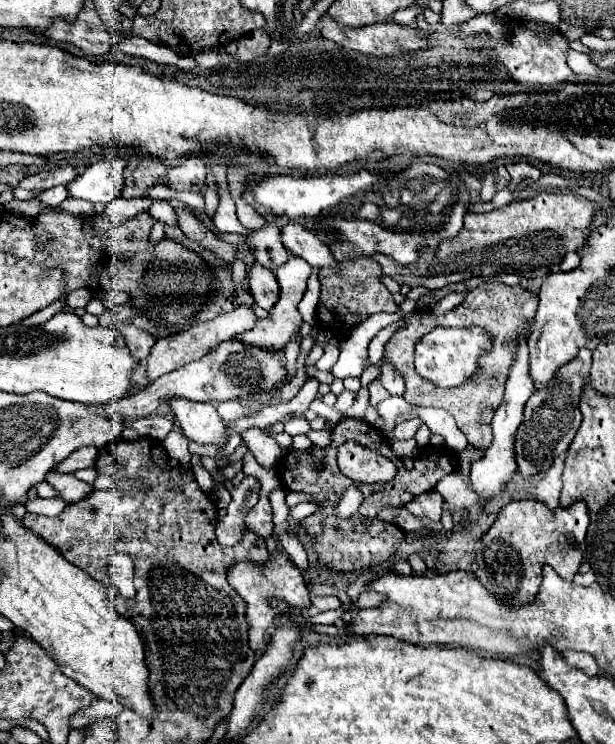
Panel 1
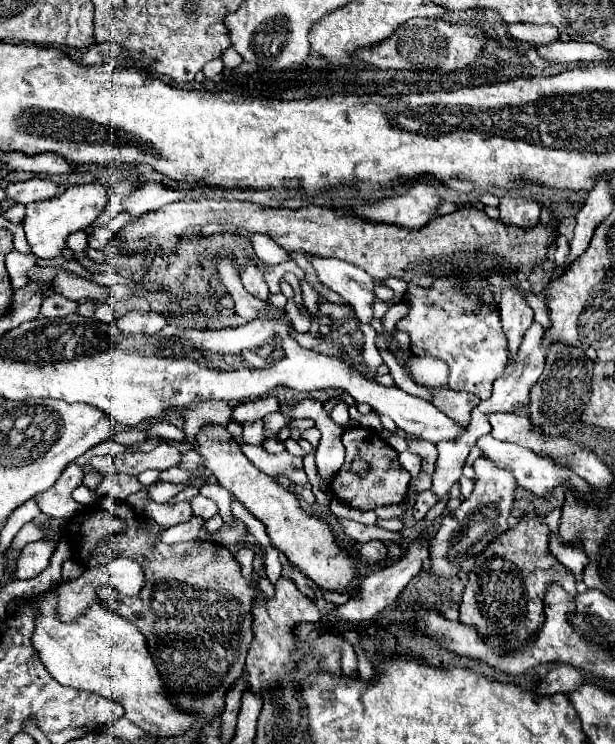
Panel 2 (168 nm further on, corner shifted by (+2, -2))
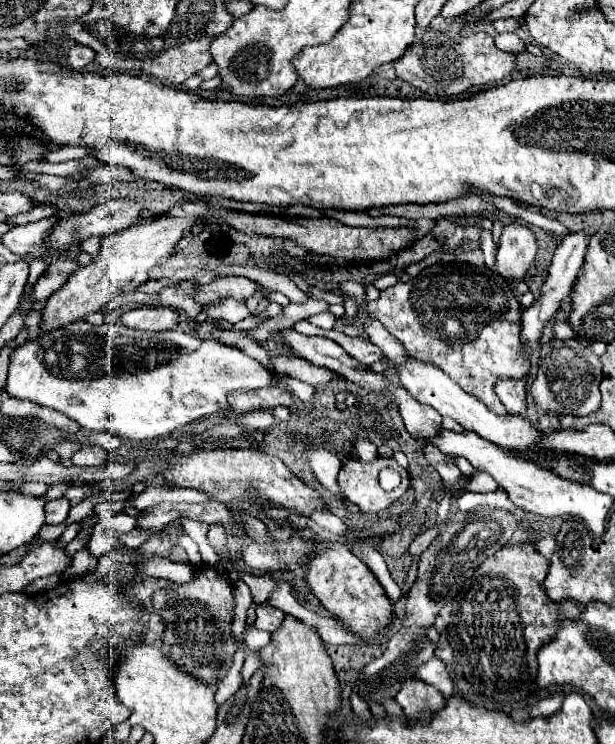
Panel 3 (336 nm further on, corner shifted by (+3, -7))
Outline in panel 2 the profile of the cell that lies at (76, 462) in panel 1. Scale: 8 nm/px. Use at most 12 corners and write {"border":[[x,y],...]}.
{"border":[[66,466],[54,486],[34,498],[41,512],[70,519],[82,510],[72,490],[82,468]]}

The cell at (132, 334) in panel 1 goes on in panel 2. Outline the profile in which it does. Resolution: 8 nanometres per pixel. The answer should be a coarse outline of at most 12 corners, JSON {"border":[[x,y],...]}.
{"border":[[128,312],[118,318],[122,334],[154,336],[166,326],[156,312]]}

